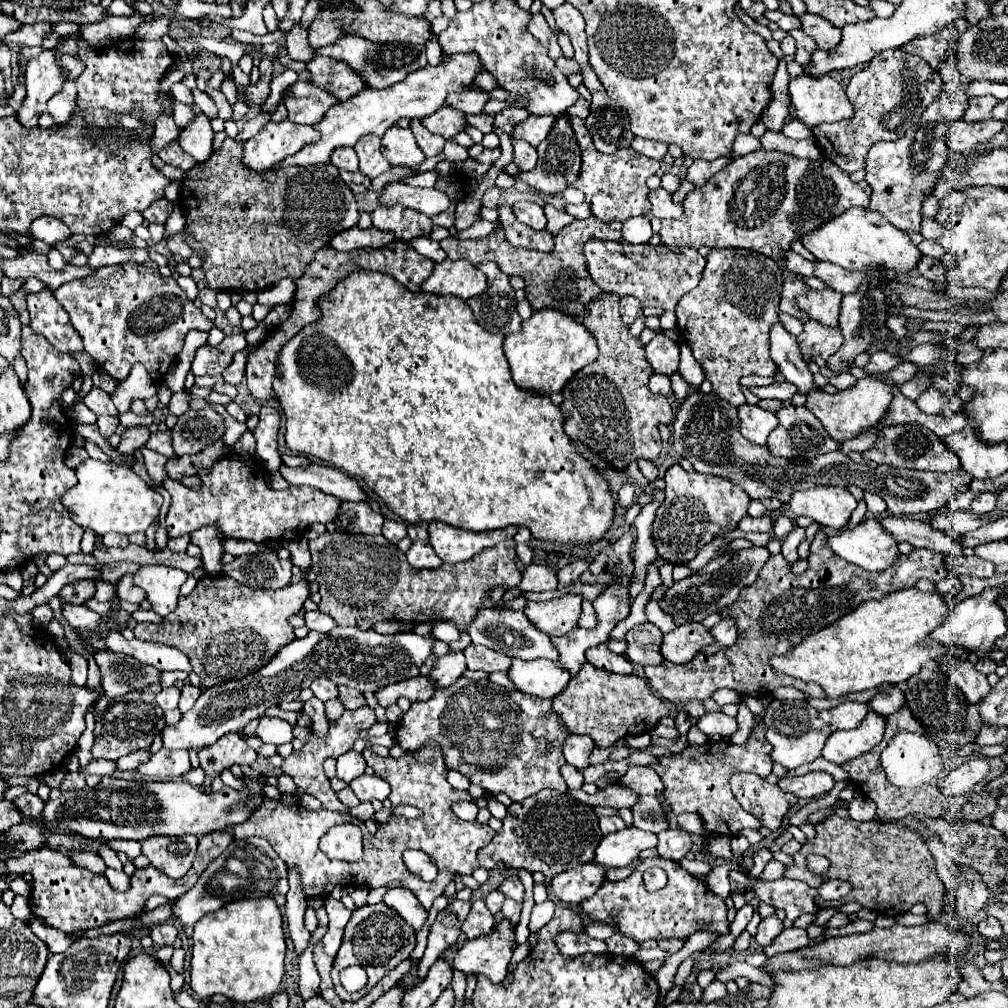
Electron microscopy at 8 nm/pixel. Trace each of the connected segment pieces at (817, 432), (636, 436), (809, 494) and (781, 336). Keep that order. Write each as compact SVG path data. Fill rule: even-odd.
M788 405L778 413L778 427L768 435L768 451L776 457L812 459L820 453L840 449L840 441L832 441L828 431L806 407Z
M602 291L596 301L586 305L582 321L598 343L598 357L564 385L560 411L564 415L564 431L572 441L590 447L612 469L624 471L632 461L658 459L662 449L658 427L670 425L674 413L664 395L654 395L648 389L652 367L644 357L638 337L628 335L628 327L618 313L618 301L616 293Z
M816 485L808 491L792 493L790 509L794 515L808 515L820 525L842 529L856 509L856 499L846 487Z
M780 323L774 325L770 331L770 355L780 365L780 371L786 377L786 381L798 387L798 393L808 395L812 389L818 389L812 373L800 357L796 339Z

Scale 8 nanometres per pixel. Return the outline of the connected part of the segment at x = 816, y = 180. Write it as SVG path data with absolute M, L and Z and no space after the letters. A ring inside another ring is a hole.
M760 149L734 159L734 163L730 163L722 173L714 175L704 185L694 187L684 199L684 215L680 219L664 219L660 237L666 245L694 249L702 245L712 249L744 247L776 259L784 271L780 311L806 323L808 317L796 309L796 297L808 291L808 287L784 269L784 251L790 249L790 241L800 239L800 231L810 233L854 205L868 207L870 197L872 189L866 181L852 181L846 171L828 159L808 161L780 151Z

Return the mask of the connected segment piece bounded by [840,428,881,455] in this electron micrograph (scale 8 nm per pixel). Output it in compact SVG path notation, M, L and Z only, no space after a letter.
M871 428L865 433L859 435L858 437L846 441L842 445L840 451L844 455L847 455L851 451L862 452L872 448L874 443L876 442L880 430L881 429L878 430L878 429Z

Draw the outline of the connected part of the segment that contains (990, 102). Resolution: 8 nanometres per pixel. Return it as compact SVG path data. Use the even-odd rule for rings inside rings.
M984 95L984 97L972 97L968 99L968 109L964 113L964 121L974 123L974 121L984 121L990 119L992 107L998 103L996 97L992 95Z

